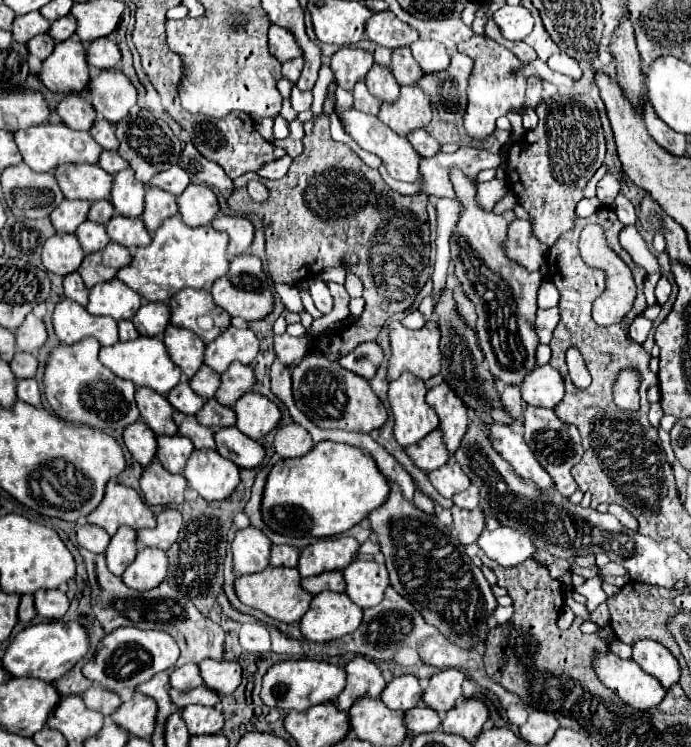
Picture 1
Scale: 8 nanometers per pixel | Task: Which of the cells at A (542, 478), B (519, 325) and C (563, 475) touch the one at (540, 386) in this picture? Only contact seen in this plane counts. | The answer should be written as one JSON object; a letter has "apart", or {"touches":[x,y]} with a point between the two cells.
{"A":"apart","B":{"touches":[526,375]},"C":{"touches":[538,406]}}

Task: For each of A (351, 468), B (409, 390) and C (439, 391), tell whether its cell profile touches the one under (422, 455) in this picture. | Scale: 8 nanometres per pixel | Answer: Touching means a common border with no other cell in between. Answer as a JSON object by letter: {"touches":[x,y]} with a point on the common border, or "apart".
{"A":"apart","B":{"touches":[422,438]},"C":{"touches":[444,441]}}

